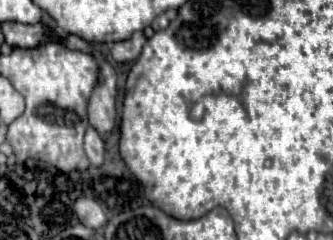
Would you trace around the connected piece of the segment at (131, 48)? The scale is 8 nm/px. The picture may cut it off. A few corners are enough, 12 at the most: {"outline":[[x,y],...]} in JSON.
{"outline":[[142,32],[116,42],[110,54],[122,64],[140,56],[144,42]]}

